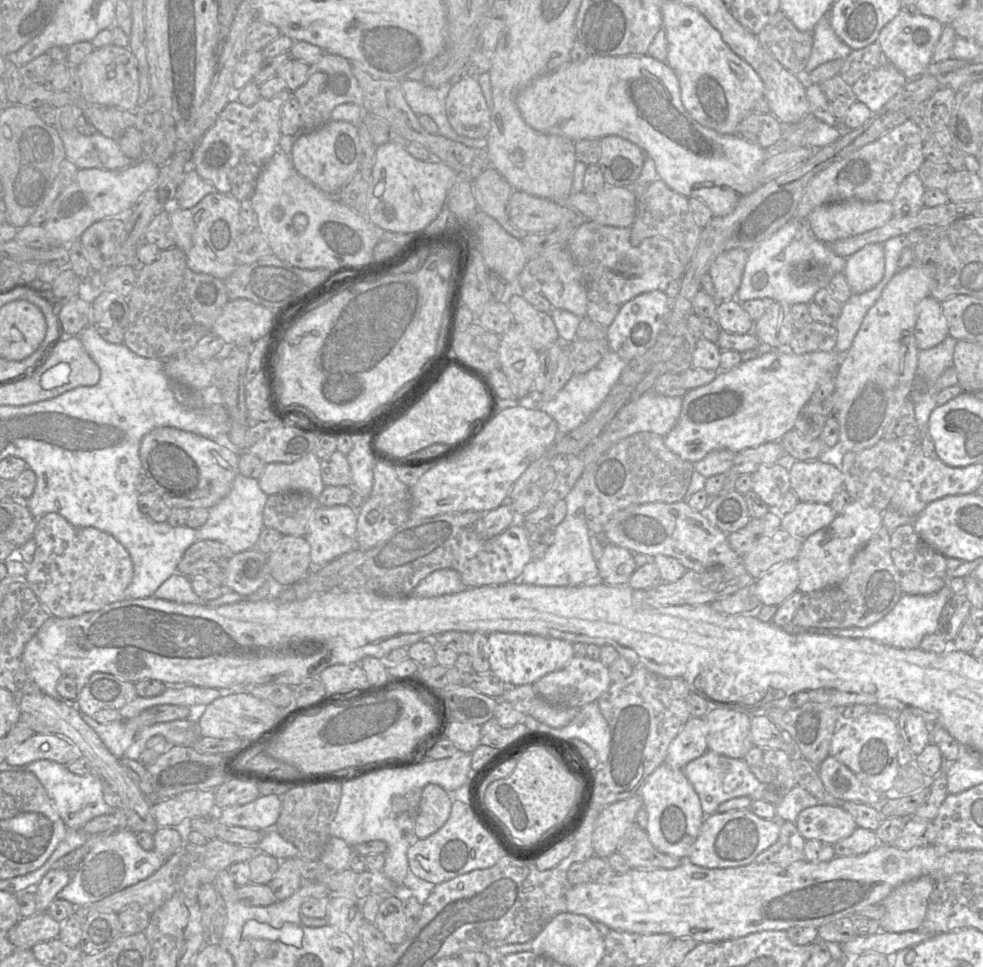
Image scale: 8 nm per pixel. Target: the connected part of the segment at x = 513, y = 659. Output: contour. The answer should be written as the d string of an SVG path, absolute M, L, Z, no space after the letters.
M522 633L488 634L487 654L490 671L506 686L533 684L543 676L564 668L574 657L573 644L557 638Z

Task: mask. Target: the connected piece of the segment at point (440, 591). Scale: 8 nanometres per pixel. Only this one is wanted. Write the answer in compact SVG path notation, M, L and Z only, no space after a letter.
M440 569L424 578L412 592L416 597L432 598L442 595L455 594L464 591L459 572L453 569Z

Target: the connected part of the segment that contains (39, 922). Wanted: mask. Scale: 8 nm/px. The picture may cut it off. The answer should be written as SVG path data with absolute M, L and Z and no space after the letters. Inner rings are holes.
M47 912L22 918L8 932L10 943L21 949L32 949L36 944L58 938L62 924Z

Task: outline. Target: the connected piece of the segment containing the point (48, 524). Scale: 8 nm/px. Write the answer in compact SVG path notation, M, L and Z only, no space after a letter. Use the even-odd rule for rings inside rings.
M48 513L37 519L33 539L36 542L36 551L33 561L28 565L27 573L24 577L27 585L33 590L42 606L52 617L70 618L88 612L101 610L107 605L124 600L124 592L133 578L133 562L126 548L117 541L111 534L93 527L75 527L58 513Z

